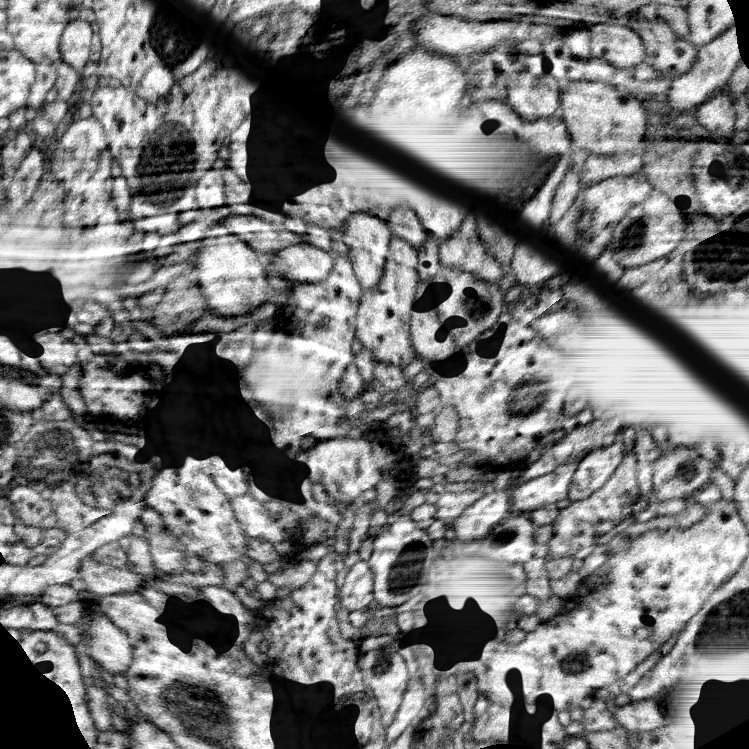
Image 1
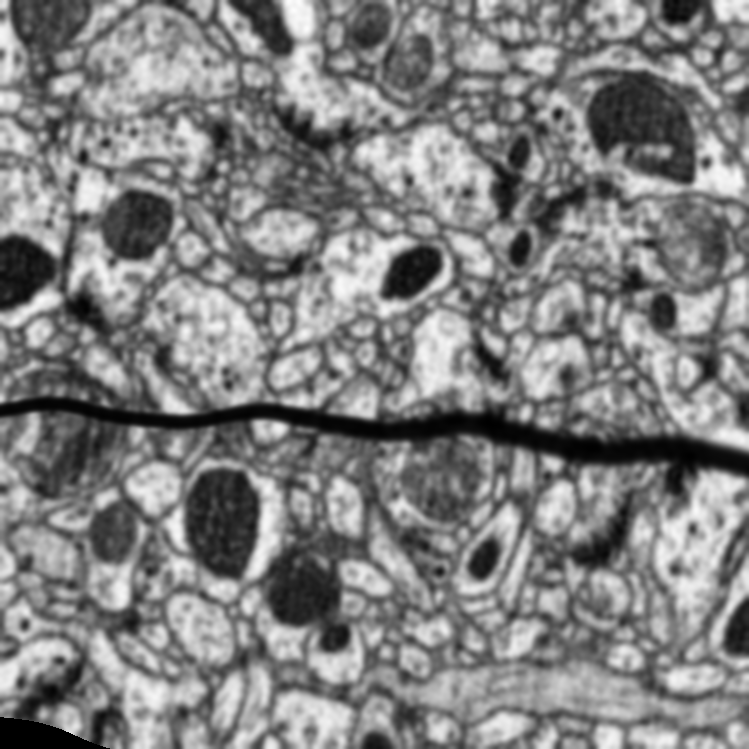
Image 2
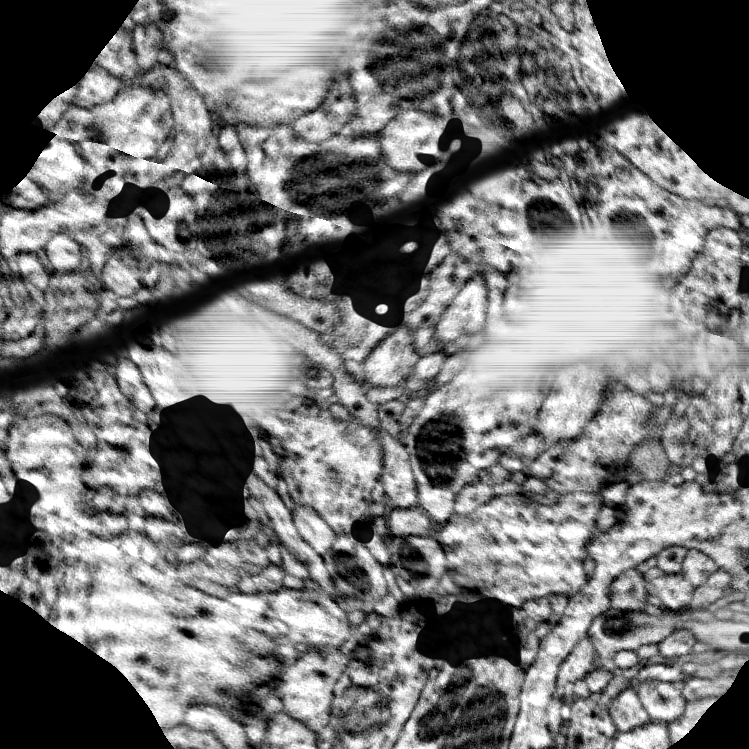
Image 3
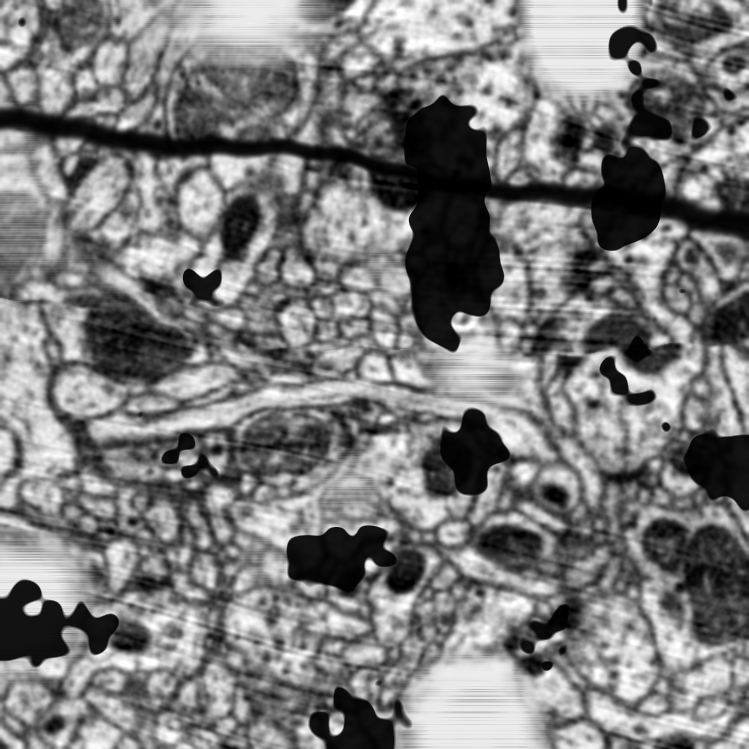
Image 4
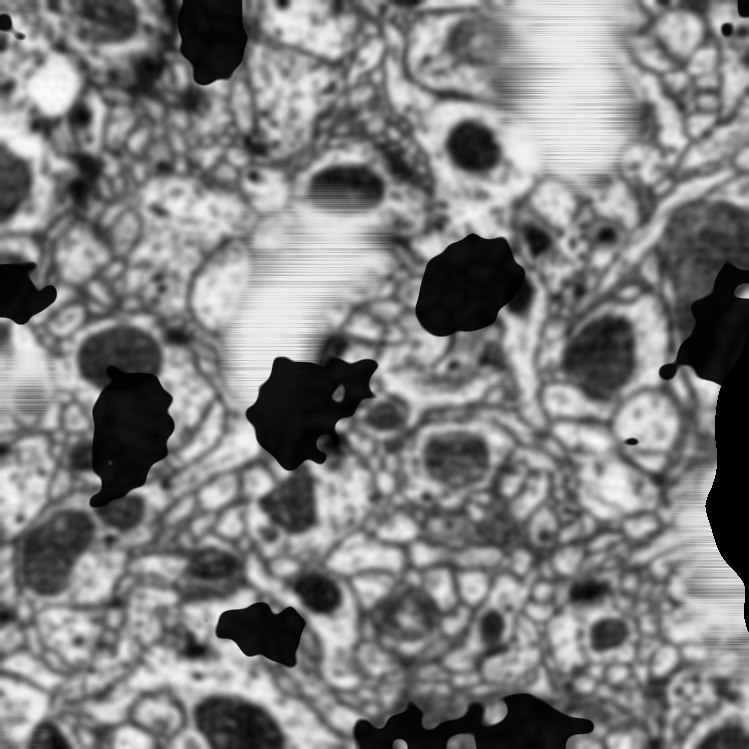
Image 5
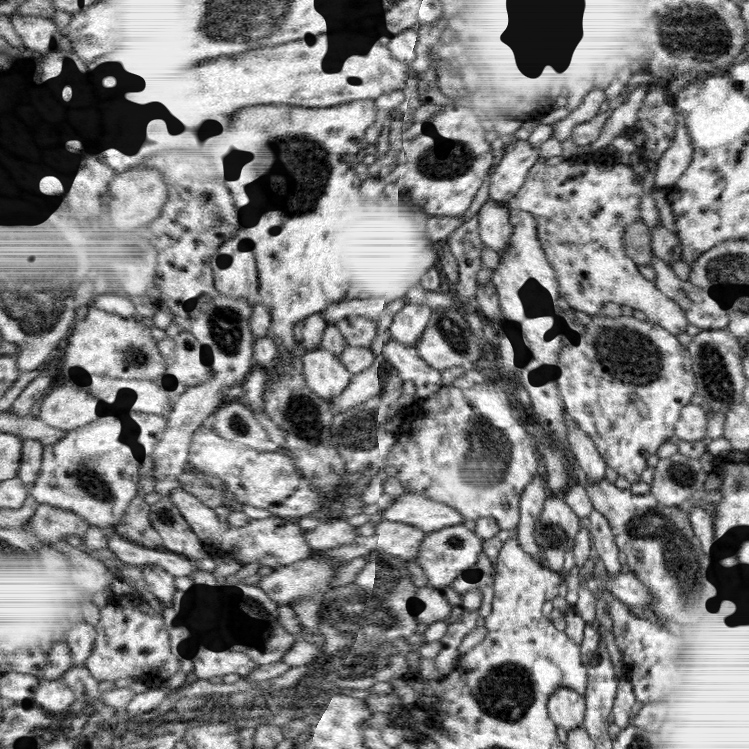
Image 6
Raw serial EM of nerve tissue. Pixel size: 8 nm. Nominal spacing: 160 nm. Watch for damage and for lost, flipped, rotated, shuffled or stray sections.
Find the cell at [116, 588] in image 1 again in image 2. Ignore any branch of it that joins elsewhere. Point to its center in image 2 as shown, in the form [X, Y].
[472, 50]

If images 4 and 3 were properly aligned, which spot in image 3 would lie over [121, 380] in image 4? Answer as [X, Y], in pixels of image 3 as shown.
[200, 242]

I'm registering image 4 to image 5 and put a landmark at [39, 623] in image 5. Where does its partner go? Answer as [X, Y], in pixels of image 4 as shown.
[727, 672]

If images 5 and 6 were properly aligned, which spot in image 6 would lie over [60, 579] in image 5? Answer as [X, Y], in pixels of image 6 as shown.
[672, 609]

